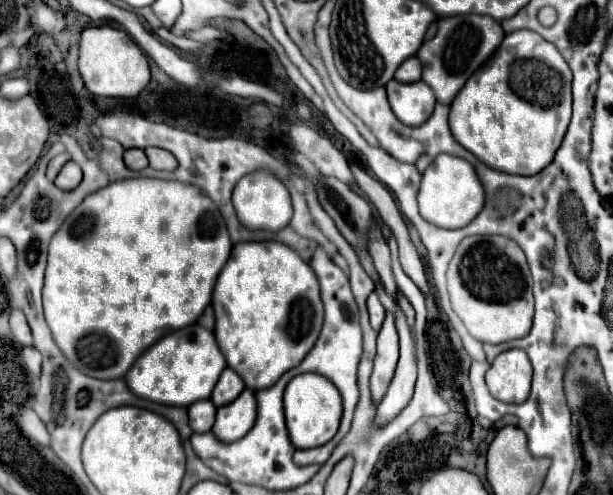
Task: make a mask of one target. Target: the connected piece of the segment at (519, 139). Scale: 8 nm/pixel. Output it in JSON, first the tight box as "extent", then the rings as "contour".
{"extent":[451,30,571,176],"contour":[[[531,30],[505,36],[495,56],[465,82],[451,102],[453,138],[499,172],[533,176],[555,156],[571,120],[571,70],[559,50]]]}

